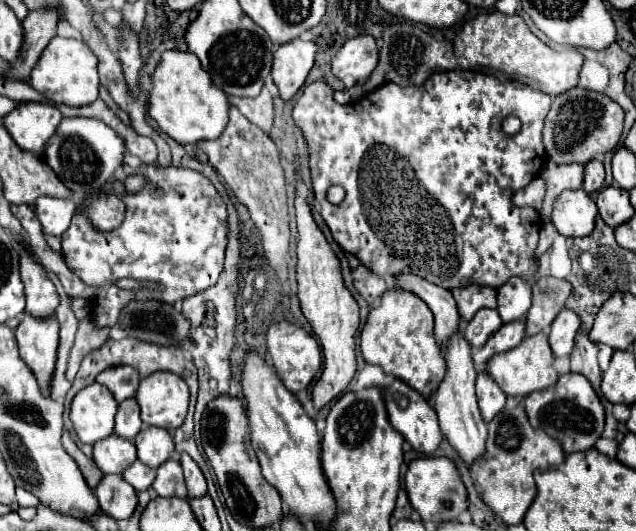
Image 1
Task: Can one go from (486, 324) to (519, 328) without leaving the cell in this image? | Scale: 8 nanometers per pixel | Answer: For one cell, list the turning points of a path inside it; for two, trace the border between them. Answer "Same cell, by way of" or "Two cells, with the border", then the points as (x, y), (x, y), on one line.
Two cells, with the border (475, 350), (478, 348), (483, 348), (483, 345), (485, 345), (485, 343), (489, 340), (489, 337), (491, 337), (491, 335), (494, 335), (504, 324)

